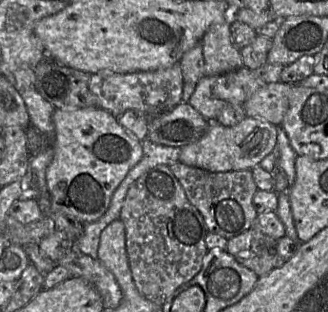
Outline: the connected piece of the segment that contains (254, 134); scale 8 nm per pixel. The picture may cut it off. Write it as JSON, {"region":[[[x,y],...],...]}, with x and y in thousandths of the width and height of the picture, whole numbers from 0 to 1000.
{"region":[[[753,375],[710,407],[637,388],[628,426],[601,452],[552,471],[546,516],[637,551],[768,545],[841,471],[845,404],[787,378]]]}

